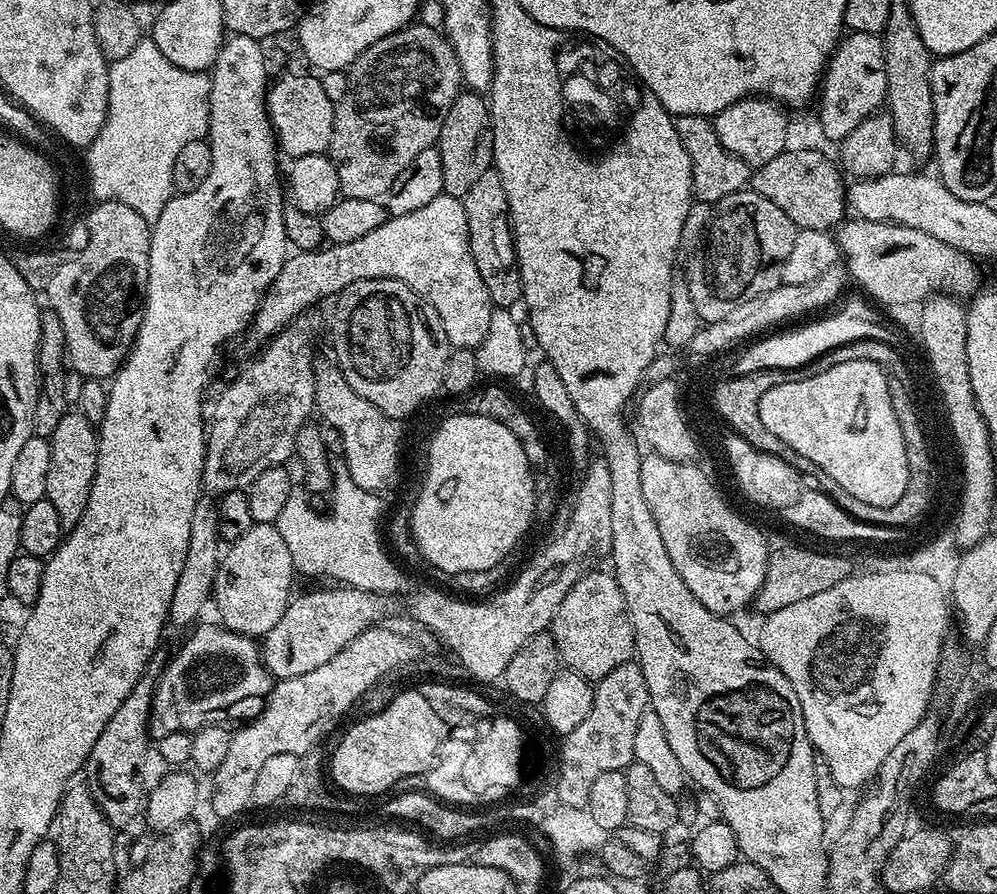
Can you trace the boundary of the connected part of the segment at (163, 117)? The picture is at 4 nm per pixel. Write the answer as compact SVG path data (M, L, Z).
M141 38L138 46L134 46L134 50L130 50L130 54L126 54L126 58L118 58L111 61L108 69L108 117L104 120L102 130L98 130L98 134L94 138L94 142L88 145L86 155L86 169L92 174L92 181L87 187L90 192L96 195L97 201L101 200L117 200L126 206L130 206L130 210L138 210L138 214L142 214L142 218L146 218L149 226L155 225L158 214L162 214L162 210L166 210L166 202L171 200L174 195L172 179L174 178L174 161L178 159L178 153L181 152L182 146L186 146L186 142L194 142L195 140L205 139L208 135L208 123L210 122L210 90L212 89L212 81L203 72L187 72L178 66L174 66L174 62L170 62L170 58L166 58L166 54L162 54L162 50L158 50L158 46L151 38Z

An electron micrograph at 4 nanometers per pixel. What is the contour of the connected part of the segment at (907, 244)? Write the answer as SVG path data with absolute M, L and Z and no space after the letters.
M848 218L835 229L834 239L848 264L851 279L886 306L915 305L934 293L972 298L981 291L980 268L976 265L979 263L966 253L954 250L954 246L946 246L946 242L930 238L930 234L922 234L922 230Z

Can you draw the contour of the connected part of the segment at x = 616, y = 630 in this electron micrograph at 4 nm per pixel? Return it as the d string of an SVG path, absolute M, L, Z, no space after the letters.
M600 571L587 572L582 579L574 582L570 594L562 598L562 606L558 606L558 614L550 629L561 661L590 682L601 680L610 674L610 670L633 659L636 651L634 626L622 598L622 590L611 571Z

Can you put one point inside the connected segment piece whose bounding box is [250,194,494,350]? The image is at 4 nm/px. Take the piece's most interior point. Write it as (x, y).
(429, 249)

